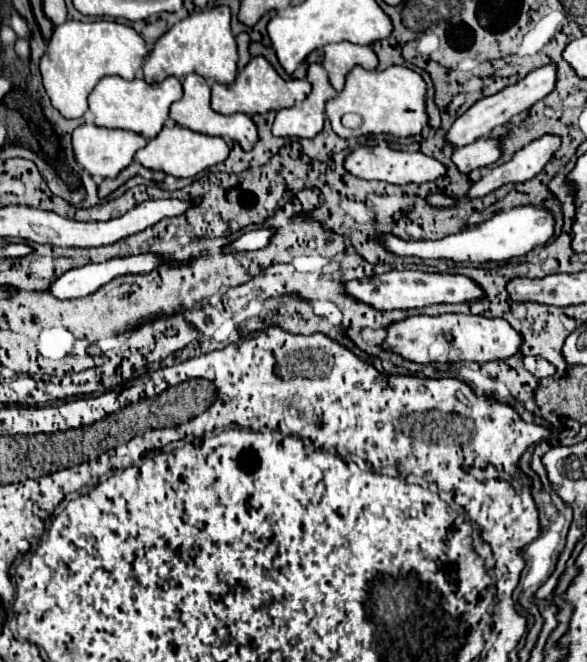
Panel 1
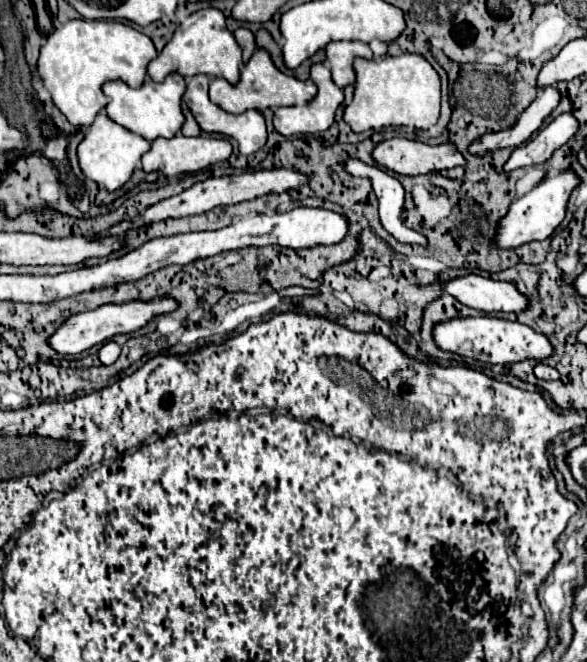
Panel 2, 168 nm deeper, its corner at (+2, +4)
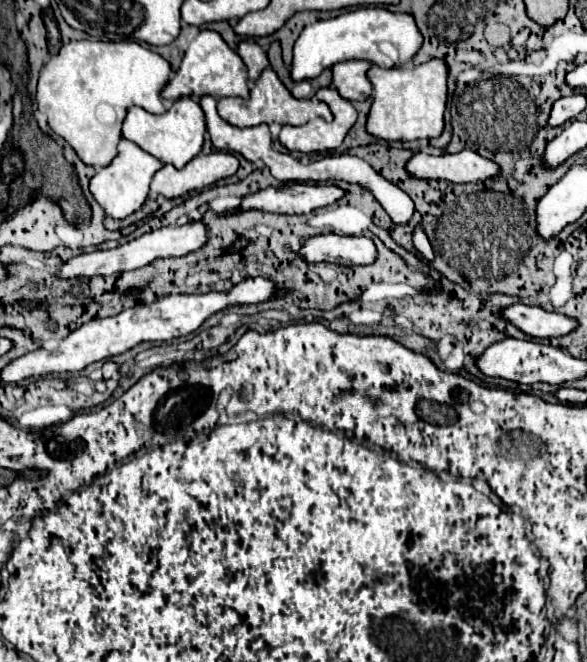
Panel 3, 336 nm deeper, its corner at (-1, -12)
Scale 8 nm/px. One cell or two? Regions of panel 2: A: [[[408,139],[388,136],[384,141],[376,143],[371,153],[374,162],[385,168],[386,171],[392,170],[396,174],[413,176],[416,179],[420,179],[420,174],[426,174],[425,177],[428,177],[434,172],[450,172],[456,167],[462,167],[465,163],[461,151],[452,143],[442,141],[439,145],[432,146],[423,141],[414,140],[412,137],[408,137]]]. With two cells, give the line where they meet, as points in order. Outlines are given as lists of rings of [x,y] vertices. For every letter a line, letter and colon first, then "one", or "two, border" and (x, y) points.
A: one

